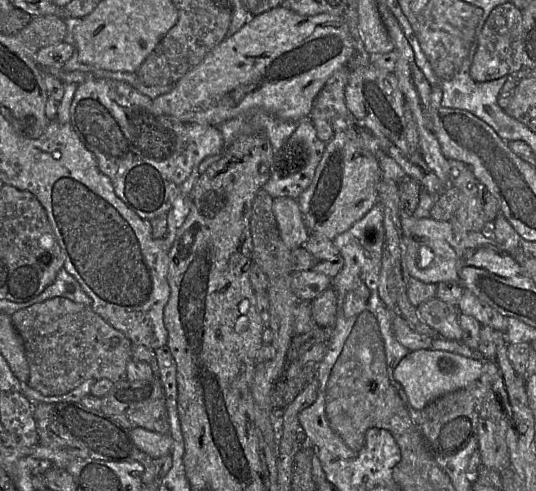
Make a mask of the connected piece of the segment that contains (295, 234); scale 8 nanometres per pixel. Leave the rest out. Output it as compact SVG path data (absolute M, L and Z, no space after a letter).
M275 198L272 209L280 236L287 248L292 251L304 245L309 237L309 232L305 226L297 199Z

